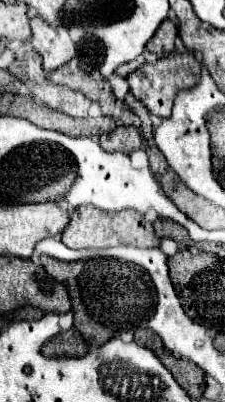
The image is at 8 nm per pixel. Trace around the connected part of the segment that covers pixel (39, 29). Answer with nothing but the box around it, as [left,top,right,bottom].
[31,17,77,73]

